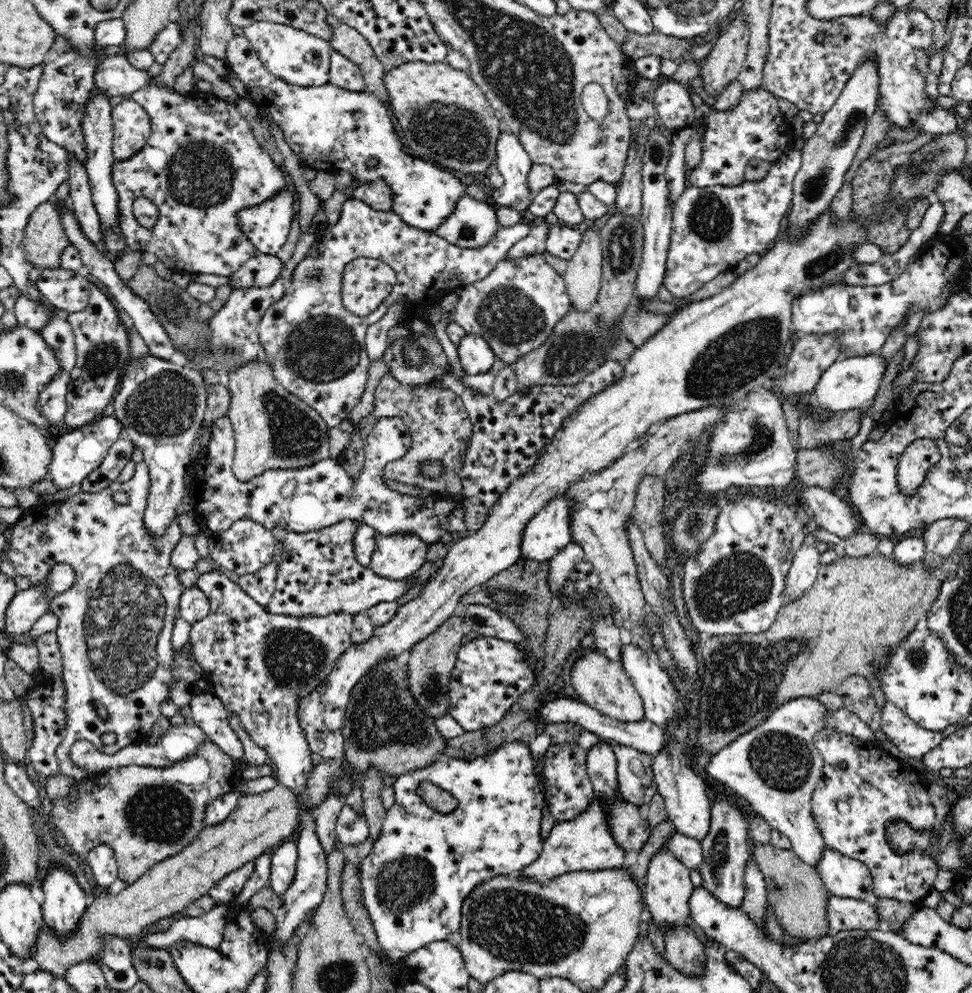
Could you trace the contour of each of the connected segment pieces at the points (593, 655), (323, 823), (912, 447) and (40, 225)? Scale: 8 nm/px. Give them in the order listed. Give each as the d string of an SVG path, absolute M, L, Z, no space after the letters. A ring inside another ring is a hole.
M594 648L585 650L571 668L571 682L580 700L614 720L620 722L640 722L644 720L644 703L636 692L633 682L626 674L622 663L610 660Z
M331 795L314 810L316 837L326 855L339 846L336 824L343 806L346 805L346 800L346 797Z
M920 438L910 443L900 455L896 469L896 482L899 490L914 496L920 484L924 484L928 470L941 459L941 451L936 441Z
M49 200L30 215L23 234L26 260L36 268L60 268L64 248L71 242L64 232L56 205Z

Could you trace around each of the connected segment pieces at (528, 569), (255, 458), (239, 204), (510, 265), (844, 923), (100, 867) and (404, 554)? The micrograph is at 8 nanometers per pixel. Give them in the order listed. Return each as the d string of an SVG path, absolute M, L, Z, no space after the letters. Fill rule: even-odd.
M520 557L518 562L510 568L498 574L492 576L491 579L488 579L486 584L472 590L470 593L463 594L459 598L459 602L468 606L468 604L482 604L489 606L491 609L498 610L500 614L506 615L506 617L512 618L516 625L522 627L522 633L526 635L526 644L528 648L528 653L530 657L536 662L536 665L539 665L540 662L543 662L544 651L543 651L543 642L545 641L545 634L549 627L548 617L549 610L551 608L551 602L555 599L548 587L548 575L550 575L550 564L549 562L541 563L540 561L524 559ZM496 589L506 589L506 591L516 591L516 593L522 594L522 600L513 606L505 606L505 604L497 604L491 599L491 592Z
M264 358L238 368L225 376L230 391L231 402L227 417L232 423L235 439L235 455L232 472L242 482L260 476L270 468L304 468L320 460L331 458L329 449L329 429L318 411L288 392L272 374L272 369Z
M153 80L129 98L148 113L151 131L146 144L128 160L114 160L112 181L118 191L120 230L132 251L152 252L171 271L191 274L228 276L236 272L249 258L258 254L239 225L239 212L262 204L289 186L287 173L278 167L251 131L251 124L242 116L236 104L223 103L213 91L199 92L196 97L182 95ZM140 197L152 201L158 209L156 224L151 229L132 224L134 200Z
M543 253L526 255L515 260L504 258L484 280L468 284L458 294L459 300L456 309L453 309L451 323L464 328L467 334L482 336L495 355L508 365L517 362L528 352L540 348L540 345L552 335L556 324L571 310L563 276L546 263Z
M828 891L828 901L829 934L843 930L878 930L883 926L872 900L834 896Z
M100 844L84 857L88 861L95 883L106 889L118 878L117 860L114 851L108 845Z
M412 532L379 535L370 568L377 576L392 580L413 577L424 566L428 547Z

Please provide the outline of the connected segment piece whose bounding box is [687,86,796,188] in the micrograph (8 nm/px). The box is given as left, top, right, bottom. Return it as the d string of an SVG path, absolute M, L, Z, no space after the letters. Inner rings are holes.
M763 86L754 91L743 92L739 103L731 110L719 111L713 109L701 122L704 126L702 140L702 160L696 168L687 172L687 184L695 187L740 186L745 181L745 170L752 159L765 160L773 163L780 156L792 149L796 135L788 122L787 117L778 108L778 98L772 95Z

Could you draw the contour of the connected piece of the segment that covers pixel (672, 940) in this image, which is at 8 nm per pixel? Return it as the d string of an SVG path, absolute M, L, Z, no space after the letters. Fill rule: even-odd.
M689 926L668 928L663 933L665 958L688 977L704 976L704 945Z

